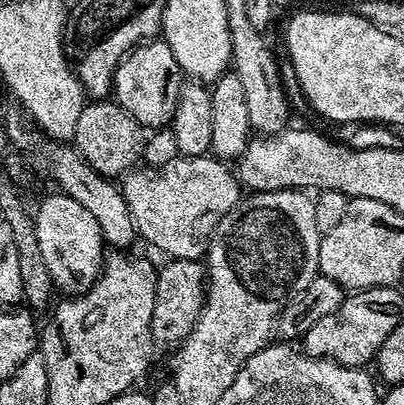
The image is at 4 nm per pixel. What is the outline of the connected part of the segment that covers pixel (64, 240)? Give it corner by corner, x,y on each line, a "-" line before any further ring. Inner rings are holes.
58,191
52,194
33,213
38,246
41,247
45,267
54,281
54,288
59,291
64,289
67,295
82,295
95,286
95,280
103,272
105,242
101,227
97,219
93,219
92,213
77,203
77,199
66,197

